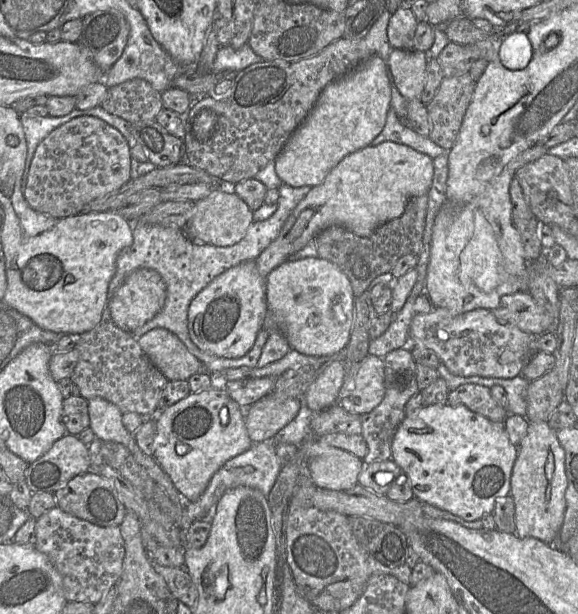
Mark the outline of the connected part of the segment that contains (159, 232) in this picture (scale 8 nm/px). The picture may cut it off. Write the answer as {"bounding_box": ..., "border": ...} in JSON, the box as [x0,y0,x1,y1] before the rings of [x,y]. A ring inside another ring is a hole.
{"bounding_box":[108,183,314,376],"border":[[[283,183],[279,188],[277,210],[266,220],[253,221],[246,235],[232,246],[220,247],[206,243],[195,243],[188,238],[183,229],[162,225],[150,225],[132,222],[133,243],[124,248],[117,256],[116,271],[109,283],[108,301],[124,282],[126,277],[136,269],[149,268],[157,271],[166,284],[166,300],[162,310],[142,327],[130,333],[138,340],[152,329],[164,328],[175,334],[186,346],[188,351],[199,359],[207,372],[218,376],[229,368],[257,367],[263,347],[269,337],[269,331],[261,329],[257,334],[252,348],[242,357],[224,358],[200,350],[191,340],[188,331],[188,309],[193,298],[205,288],[214,278],[230,268],[256,258],[278,237],[284,223],[298,203],[310,192],[314,186],[292,187]]]}

